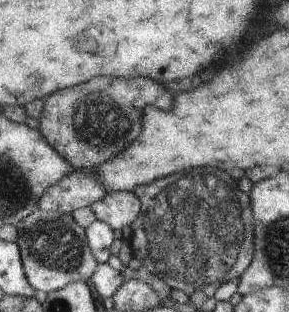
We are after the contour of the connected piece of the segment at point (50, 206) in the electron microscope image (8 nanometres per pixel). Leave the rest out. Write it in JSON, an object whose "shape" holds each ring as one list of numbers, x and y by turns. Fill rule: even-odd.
{"shape":[[74,170,42,194,38,211,72,215,77,209,90,207,106,193,93,171]]}

